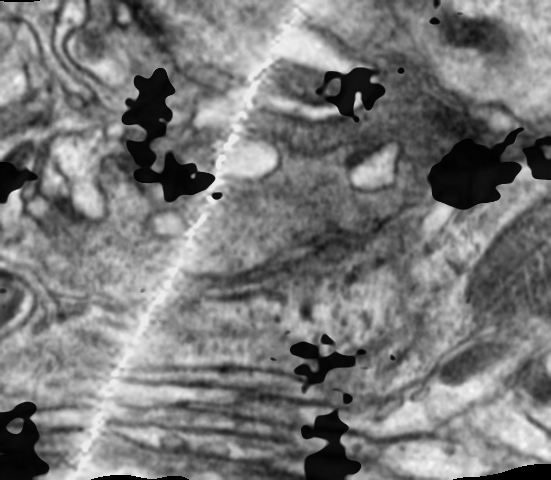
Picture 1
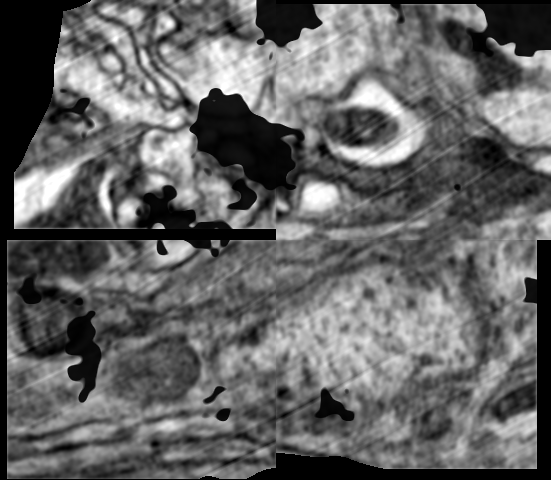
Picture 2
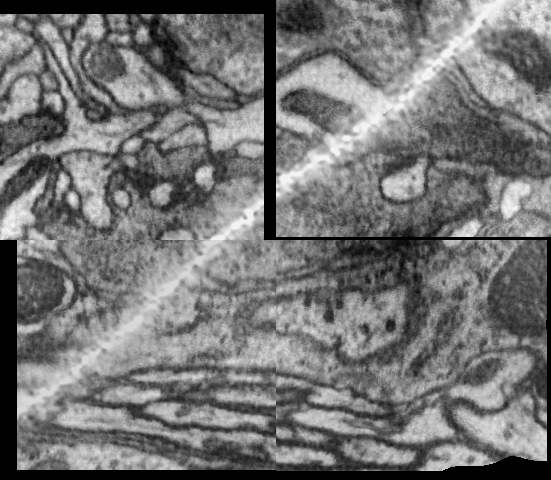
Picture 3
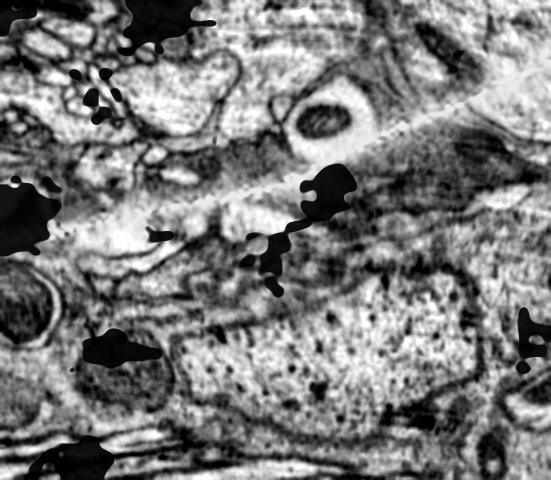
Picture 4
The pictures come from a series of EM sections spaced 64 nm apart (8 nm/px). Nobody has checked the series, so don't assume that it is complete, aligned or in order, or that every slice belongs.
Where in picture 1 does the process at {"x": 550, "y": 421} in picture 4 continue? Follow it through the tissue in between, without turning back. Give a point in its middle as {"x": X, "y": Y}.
{"x": 472, "y": 374}

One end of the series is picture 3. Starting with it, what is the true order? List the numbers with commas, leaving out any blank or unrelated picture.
3, 1, 2, 4

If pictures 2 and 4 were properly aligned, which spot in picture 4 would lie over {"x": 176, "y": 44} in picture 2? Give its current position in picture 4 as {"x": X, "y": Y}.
{"x": 128, "y": 62}

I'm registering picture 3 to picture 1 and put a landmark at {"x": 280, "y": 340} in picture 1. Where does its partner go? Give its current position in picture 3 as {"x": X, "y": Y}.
{"x": 302, "y": 344}

